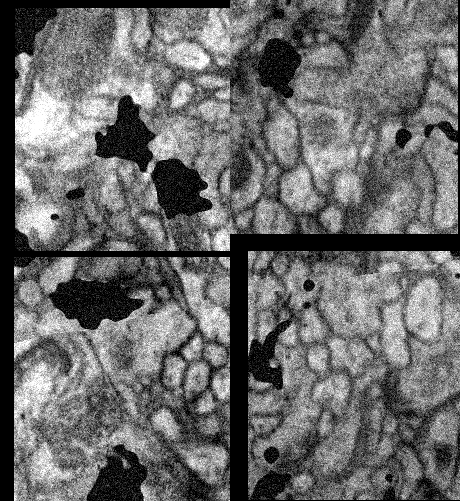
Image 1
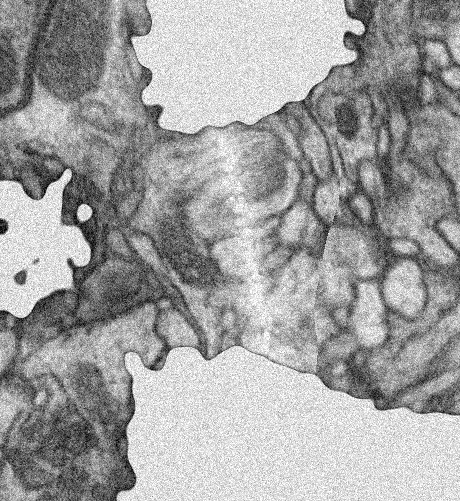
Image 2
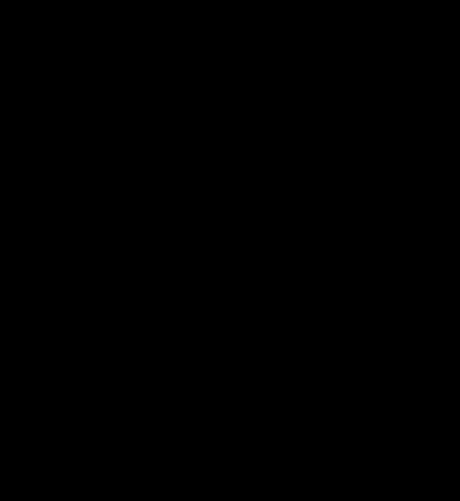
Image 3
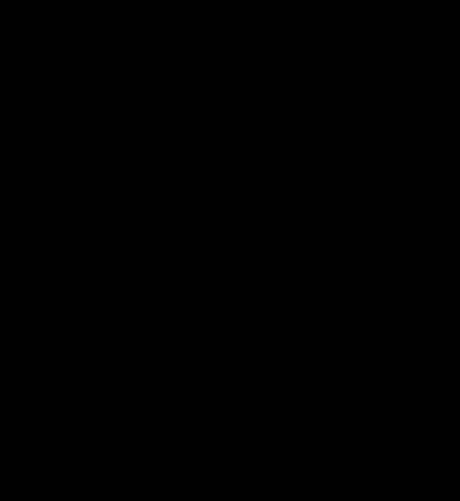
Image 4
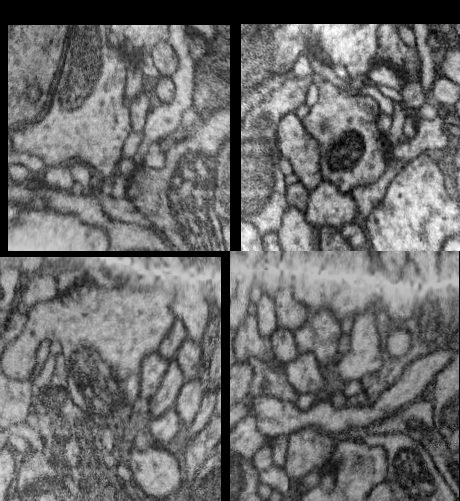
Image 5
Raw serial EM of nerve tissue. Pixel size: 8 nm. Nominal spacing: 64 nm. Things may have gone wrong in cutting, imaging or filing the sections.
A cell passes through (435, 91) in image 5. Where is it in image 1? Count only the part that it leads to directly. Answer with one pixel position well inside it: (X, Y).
(448, 55)

